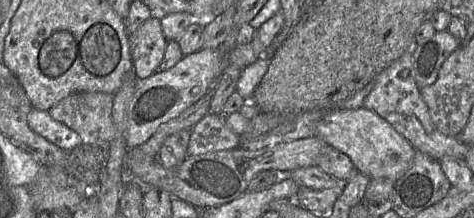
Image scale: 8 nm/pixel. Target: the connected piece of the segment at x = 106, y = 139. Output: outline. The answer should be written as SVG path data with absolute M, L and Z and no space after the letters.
M79 92L67 96L66 98L56 103L47 111L54 120L61 122L70 129L74 130L81 137L82 143L107 145L107 153L108 153L109 143L113 140L116 133L121 133L121 131L117 128L112 118L113 100L114 95L109 93Z

